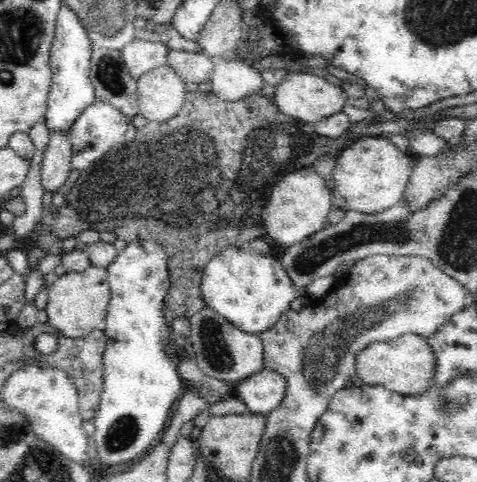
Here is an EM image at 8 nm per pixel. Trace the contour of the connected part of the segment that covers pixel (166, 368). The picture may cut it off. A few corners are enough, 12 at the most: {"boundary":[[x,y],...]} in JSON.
{"boundary":[[162,245],[108,265],[95,461],[158,441],[185,384]]}

